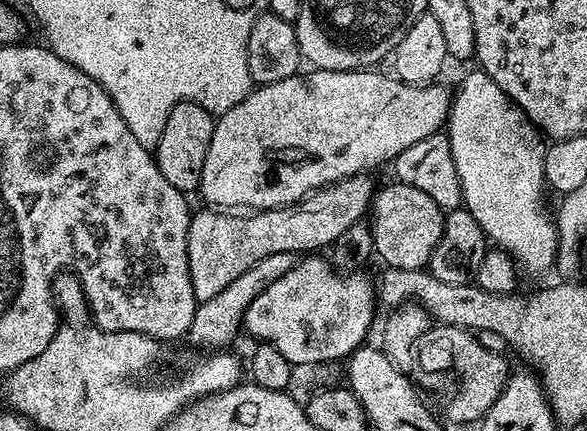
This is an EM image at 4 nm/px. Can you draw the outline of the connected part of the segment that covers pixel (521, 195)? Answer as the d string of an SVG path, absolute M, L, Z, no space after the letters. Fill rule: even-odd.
M470 73L455 88L450 104L450 116L444 126L450 141L452 163L460 175L462 205L480 223L487 238L503 253L510 254L519 270L551 269L558 255L558 227L555 218L544 209L543 194L548 191L544 175L544 155L547 142L536 126L526 118L526 112L508 96L487 73Z

